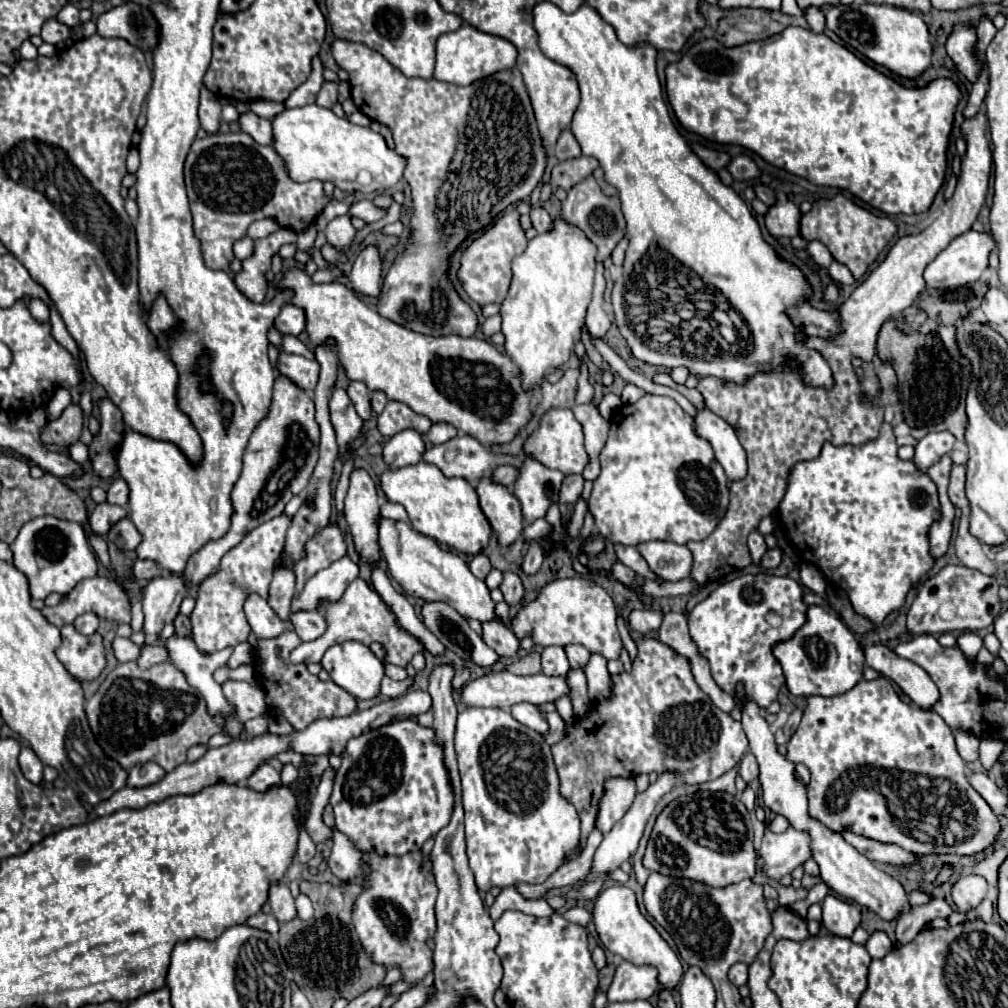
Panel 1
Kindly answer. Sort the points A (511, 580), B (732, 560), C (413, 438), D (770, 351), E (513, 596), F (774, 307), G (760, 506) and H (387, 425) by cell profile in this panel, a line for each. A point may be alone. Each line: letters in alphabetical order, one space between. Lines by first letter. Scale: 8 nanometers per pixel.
A E
B G
C
D F
H

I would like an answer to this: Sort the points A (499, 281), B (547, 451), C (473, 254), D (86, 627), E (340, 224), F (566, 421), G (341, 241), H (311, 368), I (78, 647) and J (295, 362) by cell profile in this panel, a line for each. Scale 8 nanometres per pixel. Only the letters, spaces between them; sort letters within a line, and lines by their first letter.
A C
B F
D
E G
H J
I

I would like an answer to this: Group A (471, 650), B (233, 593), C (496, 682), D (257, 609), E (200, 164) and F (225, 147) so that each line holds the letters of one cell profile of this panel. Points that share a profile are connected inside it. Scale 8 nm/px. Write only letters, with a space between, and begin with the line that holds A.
A
B
C
D
E F

